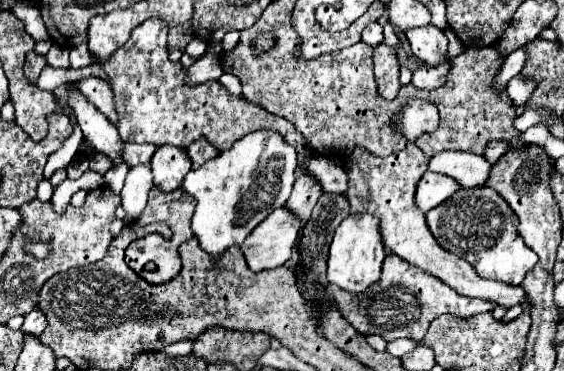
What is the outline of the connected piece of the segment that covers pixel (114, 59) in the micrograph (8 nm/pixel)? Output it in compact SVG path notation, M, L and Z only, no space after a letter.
M148 19L132 31L126 45L112 53L110 59L100 61L114 93L114 105L118 113L116 129L124 143L174 145L186 149L190 143L204 135L208 143L214 145L218 151L226 151L246 133L266 127L278 131L286 139L286 143L290 143L298 151L300 167L304 167L314 149L290 121L284 121L282 117L260 109L260 105L252 105L244 99L232 97L220 81L190 85L186 81L188 69L182 63L174 63L168 59L166 33L168 25L164 21Z

